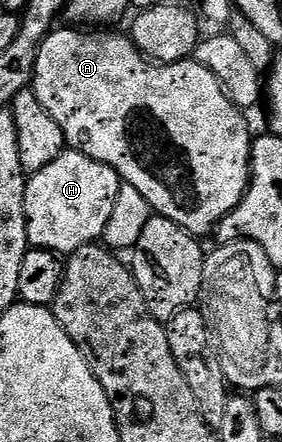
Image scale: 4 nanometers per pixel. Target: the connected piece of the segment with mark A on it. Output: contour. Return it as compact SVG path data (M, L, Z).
M80 27L60 28L53 28L48 38L41 43L36 56L36 71L32 75L30 87L38 95L38 103L42 103L42 107L46 107L46 111L50 111L50 115L54 115L54 123L58 123L58 127L62 127L65 142L75 152L84 153L90 159L106 163L111 169L114 169L121 182L134 187L146 199L153 214L178 223L178 227L182 227L197 239L204 239L207 233L209 236L219 225L220 220L226 215L230 215L230 211L234 211L234 207L238 207L238 203L246 195L252 179L254 133L248 130L248 121L244 118L247 116L229 99L223 83L216 78L214 71L202 67L202 63L198 63L194 59L175 61L169 65L153 63L137 49L131 36L124 34L123 37L120 33L83 33L85 30Z

